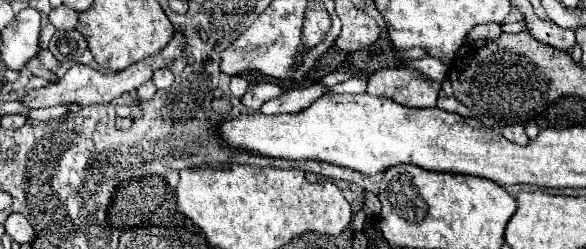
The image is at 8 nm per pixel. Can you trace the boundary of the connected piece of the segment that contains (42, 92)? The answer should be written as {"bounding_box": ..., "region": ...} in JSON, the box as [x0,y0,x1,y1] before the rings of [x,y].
{"bounding_box":[20,32,184,108],"region":[[[176,32],[176,36],[172,38],[172,42],[168,42],[156,56],[140,60],[138,64],[132,64],[130,68],[126,68],[124,72],[114,72],[114,74],[104,74],[98,72],[90,66],[72,66],[66,76],[56,82],[56,84],[48,84],[44,88],[36,88],[26,92],[20,102],[26,104],[28,108],[46,108],[46,106],[58,106],[58,104],[78,104],[78,106],[88,106],[88,104],[102,104],[102,102],[112,102],[114,98],[118,98],[124,92],[132,92],[138,90],[144,82],[148,82],[152,78],[152,72],[156,68],[166,68],[172,60],[176,60],[178,56],[182,56],[182,48],[184,48],[184,38],[180,32]]]}

